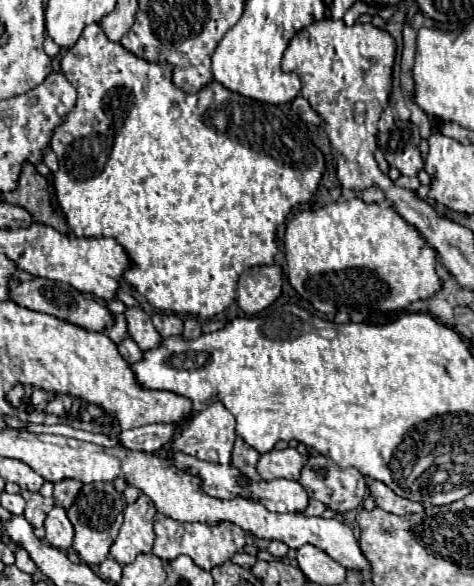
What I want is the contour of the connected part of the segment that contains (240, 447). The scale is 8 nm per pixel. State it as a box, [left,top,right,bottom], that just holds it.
[233,436,261,480]

